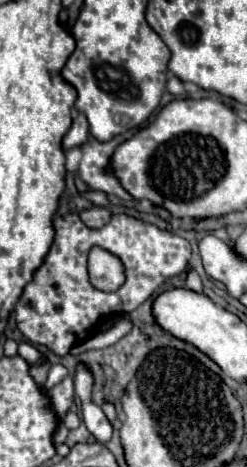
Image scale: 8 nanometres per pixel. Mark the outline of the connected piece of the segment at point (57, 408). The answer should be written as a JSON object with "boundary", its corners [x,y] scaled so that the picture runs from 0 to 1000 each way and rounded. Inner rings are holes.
{"boundary":[[[263,807],[247,820],[231,820],[223,829],[206,829],[190,837],[190,850],[206,859],[206,872],[223,880],[223,889],[239,893],[239,906],[255,906],[271,880],[287,876],[296,867],[296,812],[287,807]]]}

